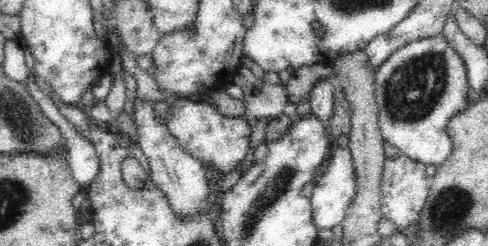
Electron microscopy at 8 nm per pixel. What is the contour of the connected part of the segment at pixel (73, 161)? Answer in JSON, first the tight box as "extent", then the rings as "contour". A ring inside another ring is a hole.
{"extent":[26,82,100,188],"contour":[[[29,82],[26,88],[40,102],[42,113],[61,129],[68,148],[68,163],[72,177],[77,185],[87,188],[96,179],[100,169],[95,147],[59,112],[51,96],[40,94],[39,87],[32,82]]]}

